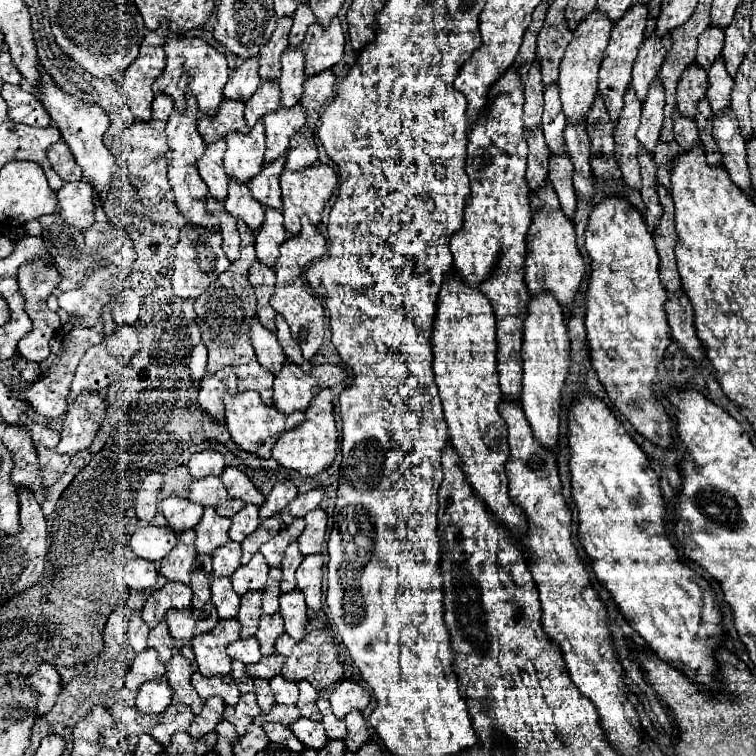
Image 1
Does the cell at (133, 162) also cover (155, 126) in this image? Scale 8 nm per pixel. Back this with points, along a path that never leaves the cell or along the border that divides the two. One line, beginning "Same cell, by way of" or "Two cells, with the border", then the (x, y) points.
Same cell, by way of (159, 142)

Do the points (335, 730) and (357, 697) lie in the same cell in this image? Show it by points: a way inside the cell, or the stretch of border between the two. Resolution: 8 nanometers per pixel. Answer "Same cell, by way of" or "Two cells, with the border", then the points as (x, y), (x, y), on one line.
Two cells, with the border (327, 696), (329, 698), (329, 702), (331, 703), (331, 708), (334, 712), (334, 715), (336, 717), (339, 717), (340, 719), (343, 719)

